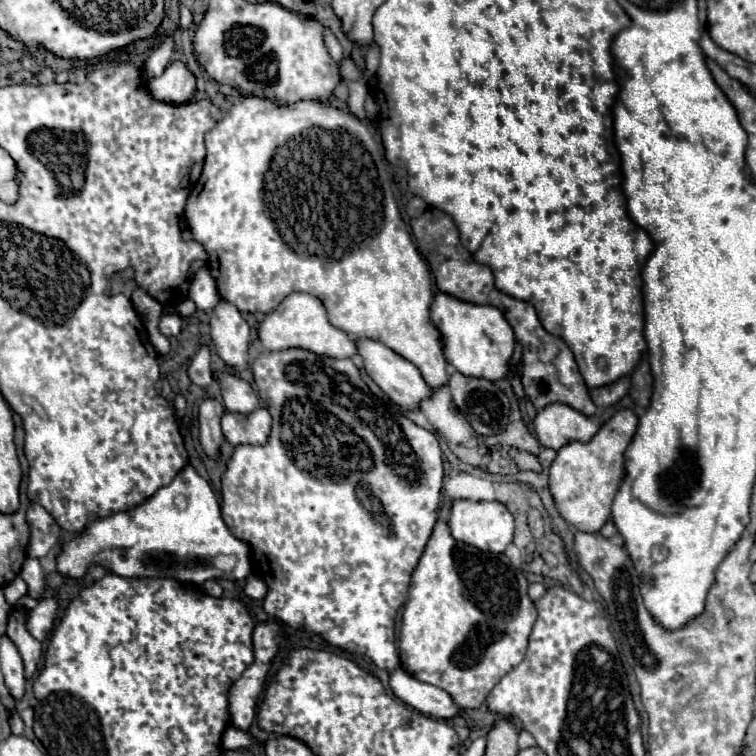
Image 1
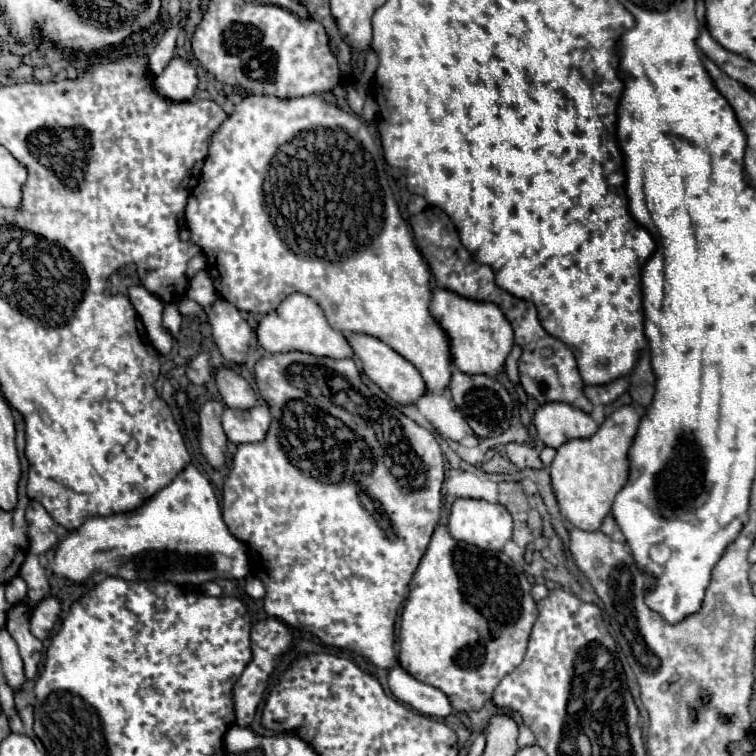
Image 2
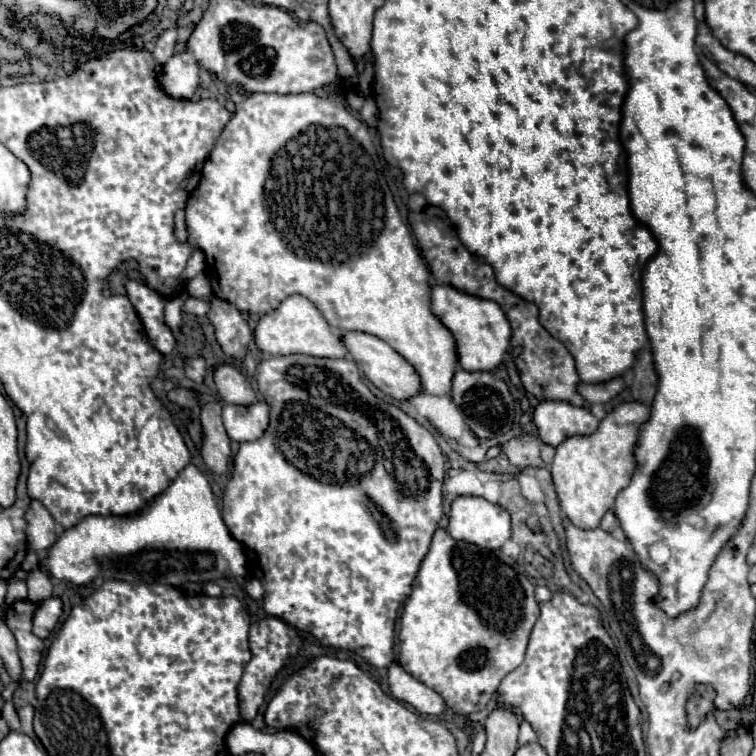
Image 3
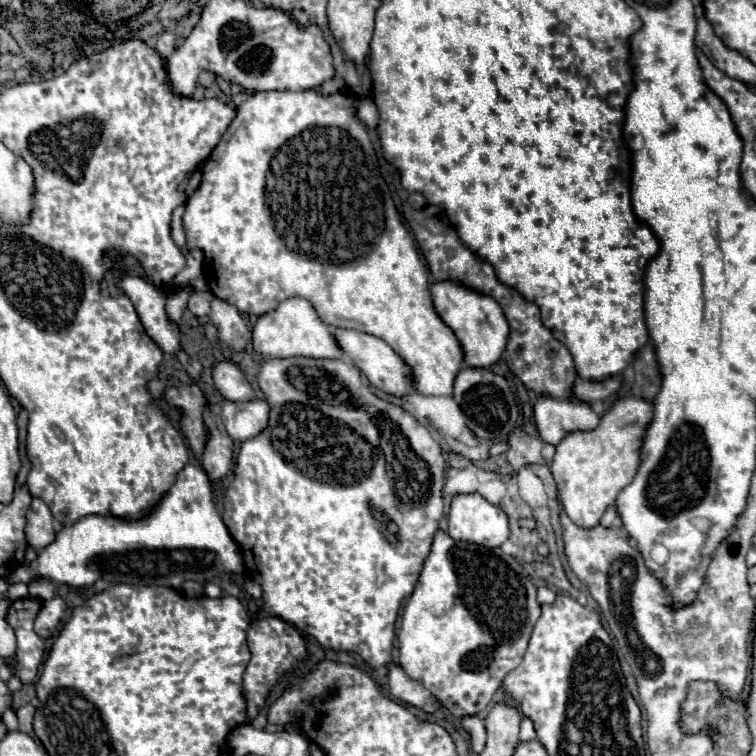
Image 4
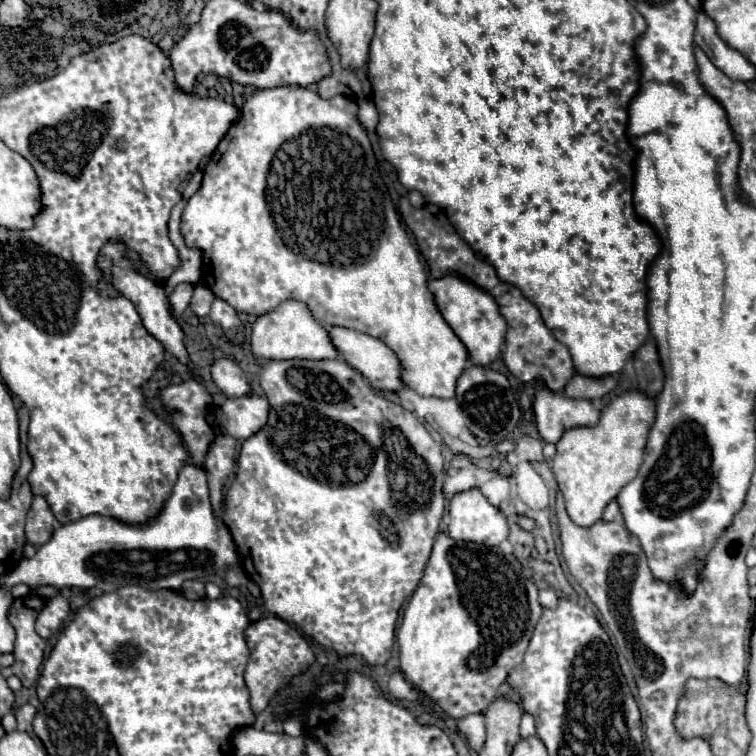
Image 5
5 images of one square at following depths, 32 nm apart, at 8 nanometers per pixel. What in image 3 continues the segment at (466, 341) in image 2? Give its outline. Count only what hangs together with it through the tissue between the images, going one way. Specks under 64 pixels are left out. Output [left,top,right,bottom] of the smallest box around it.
[432,284,510,372]

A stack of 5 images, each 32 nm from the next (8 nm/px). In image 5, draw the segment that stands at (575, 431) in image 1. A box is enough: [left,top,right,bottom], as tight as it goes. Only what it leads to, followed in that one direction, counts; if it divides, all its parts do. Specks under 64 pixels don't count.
[534,384,600,444]

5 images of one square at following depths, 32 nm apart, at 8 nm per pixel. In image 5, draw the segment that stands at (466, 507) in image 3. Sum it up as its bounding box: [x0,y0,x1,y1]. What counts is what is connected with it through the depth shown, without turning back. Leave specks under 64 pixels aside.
[448,488,508,546]

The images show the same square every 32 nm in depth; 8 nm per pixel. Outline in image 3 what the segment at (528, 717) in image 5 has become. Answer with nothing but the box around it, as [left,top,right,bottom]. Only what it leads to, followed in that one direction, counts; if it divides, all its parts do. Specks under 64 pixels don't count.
[518,720,536,744]

